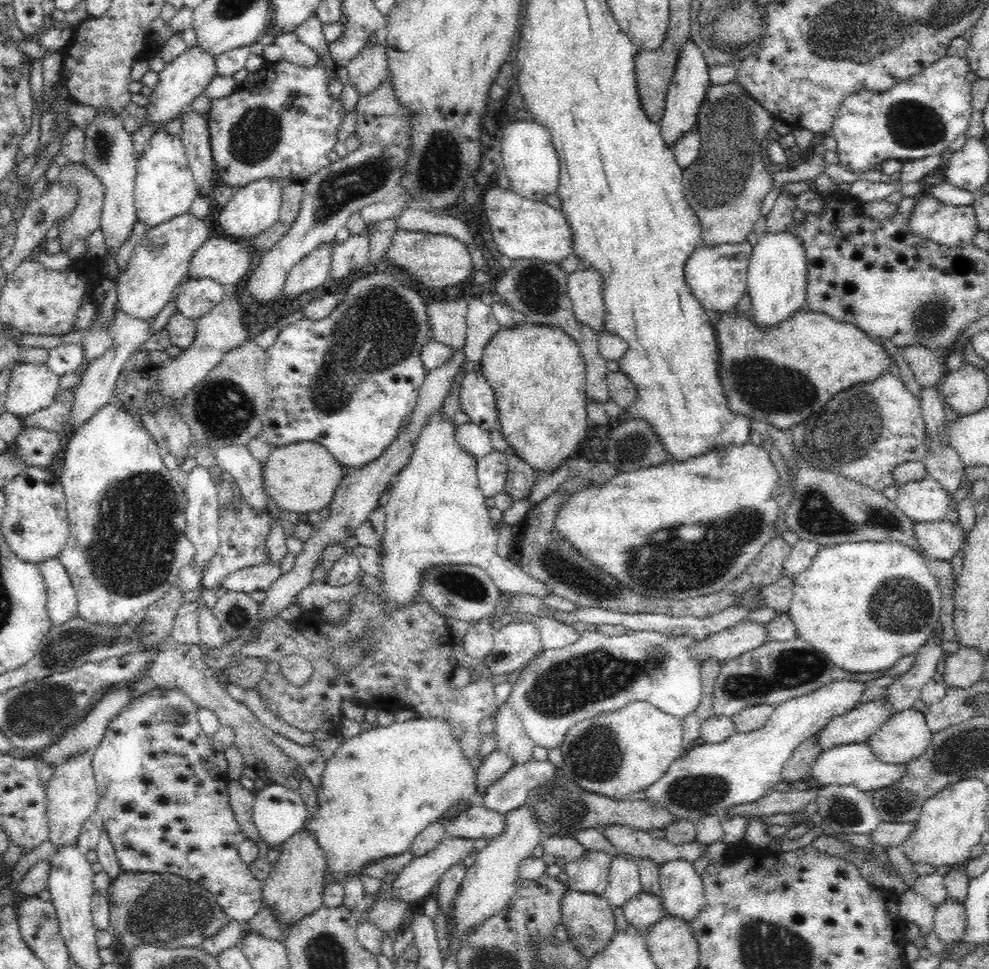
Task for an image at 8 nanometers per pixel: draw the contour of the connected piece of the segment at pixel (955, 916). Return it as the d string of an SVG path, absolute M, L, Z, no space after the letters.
M952 897L936 905L933 930L945 945L955 944L966 933L966 905Z

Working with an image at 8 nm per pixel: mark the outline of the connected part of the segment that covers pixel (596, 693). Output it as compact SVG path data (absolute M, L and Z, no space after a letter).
M656 630L626 631L616 636L606 636L596 631L585 631L564 648L541 651L512 682L508 701L520 715L524 729L534 744L544 748L561 745L565 732L582 718L622 708L637 700L648 701L676 717L684 719L694 712L702 700L702 663L694 653L698 639L692 633L666 633Z

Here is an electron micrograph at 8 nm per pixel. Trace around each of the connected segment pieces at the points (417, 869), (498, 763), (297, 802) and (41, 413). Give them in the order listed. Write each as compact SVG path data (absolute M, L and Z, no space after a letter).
M445 837L436 846L435 850L428 852L421 858L413 858L409 864L402 868L402 872L397 874L397 880L390 893L394 897L406 901L406 903L416 902L416 900L428 896L432 889L440 883L444 874L447 874L452 868L459 866L466 858L475 854L475 842L472 839Z
M498 747L490 751L477 768L476 781L478 781L478 792L472 798L473 804L482 805L485 788L491 782L506 774L510 767L515 764L514 757L504 753L504 751L500 751Z
M267 784L255 792L253 807L253 822L259 831L260 839L267 843L269 848L279 848L290 836L303 830L309 815L305 808L305 801L300 793L293 791L282 784Z
M76 388L68 391L59 390L52 405L22 417L21 427L24 425L36 425L54 432L64 432L74 403L75 390Z

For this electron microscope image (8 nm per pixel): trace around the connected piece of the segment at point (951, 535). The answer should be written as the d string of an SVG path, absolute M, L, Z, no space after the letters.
M913 520L913 533L927 559L951 560L959 548L965 548L966 533L962 526L948 520L920 522Z

